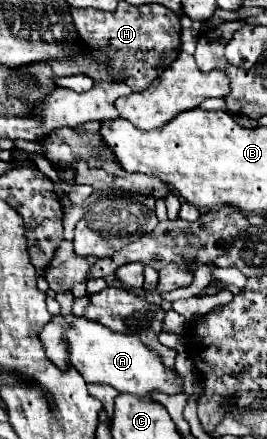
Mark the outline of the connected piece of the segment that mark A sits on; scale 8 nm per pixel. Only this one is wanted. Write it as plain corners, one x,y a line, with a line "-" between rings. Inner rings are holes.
57,314
45,324
41,330
41,342
45,352
57,368
73,366
85,382
99,382
109,384
117,392
129,392
139,396
152,395
154,392
165,394
179,394
181,392
181,378
175,370
167,370
159,356
147,350
137,336
125,336
117,332
109,332
101,324
93,324
93,320
85,320
85,316
75,314

